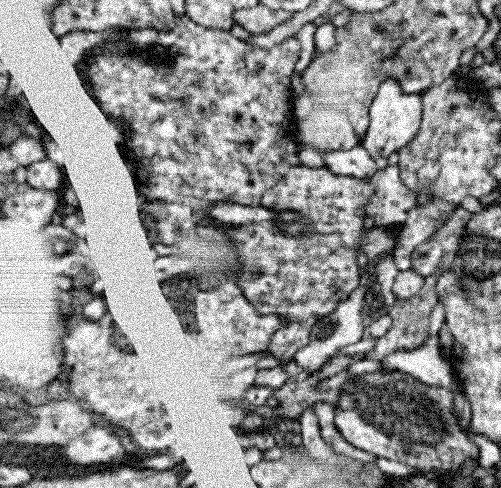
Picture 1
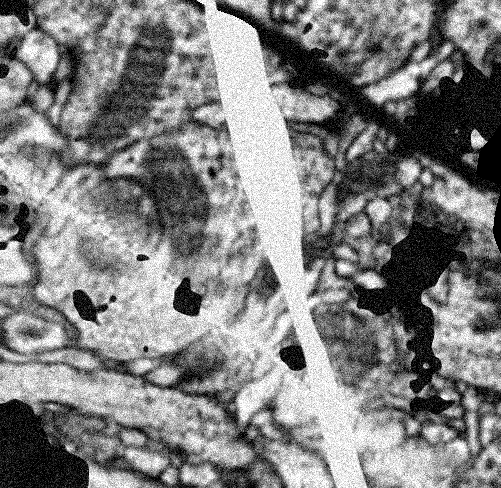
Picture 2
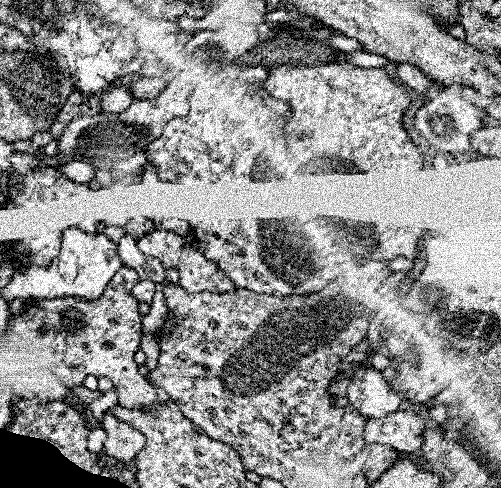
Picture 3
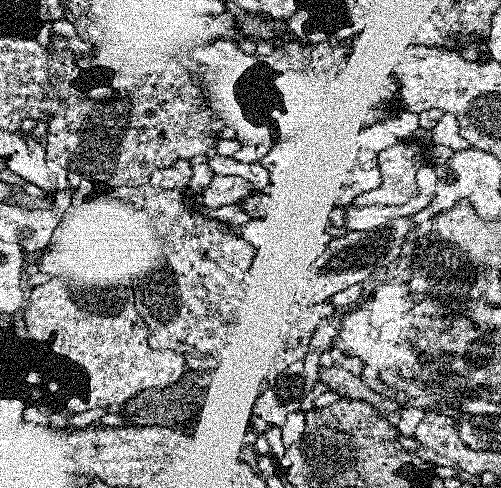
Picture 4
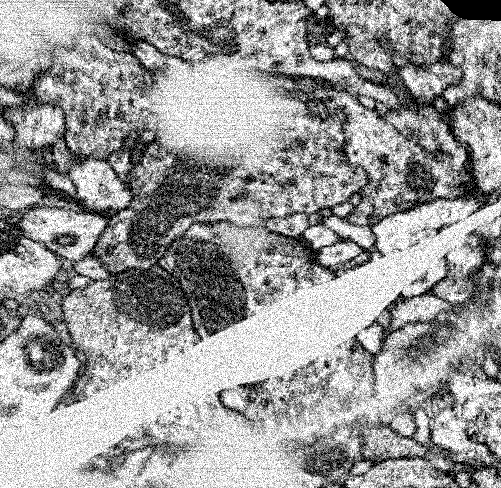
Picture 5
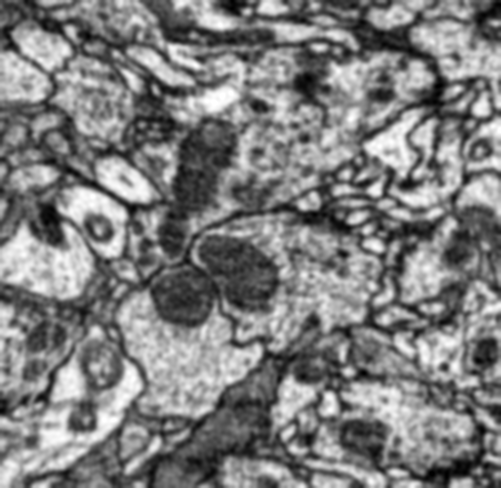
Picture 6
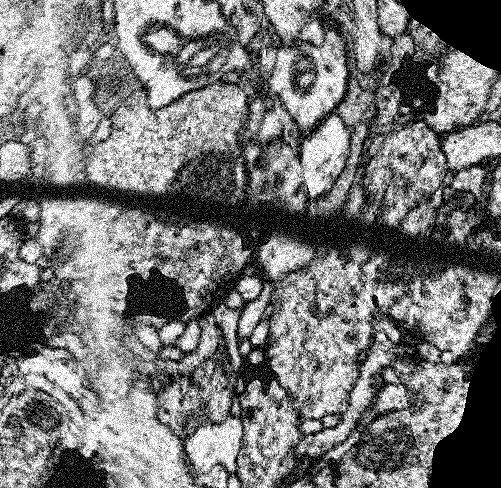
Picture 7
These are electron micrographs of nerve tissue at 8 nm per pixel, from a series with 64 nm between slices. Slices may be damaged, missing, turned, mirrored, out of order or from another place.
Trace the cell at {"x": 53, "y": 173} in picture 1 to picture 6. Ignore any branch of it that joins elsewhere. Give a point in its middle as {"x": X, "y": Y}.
{"x": 117, "y": 177}

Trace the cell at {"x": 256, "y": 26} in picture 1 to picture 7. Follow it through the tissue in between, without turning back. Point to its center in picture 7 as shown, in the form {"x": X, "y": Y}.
{"x": 269, "y": 436}

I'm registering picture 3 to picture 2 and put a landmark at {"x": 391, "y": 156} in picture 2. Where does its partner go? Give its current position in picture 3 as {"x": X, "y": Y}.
{"x": 82, "y": 157}

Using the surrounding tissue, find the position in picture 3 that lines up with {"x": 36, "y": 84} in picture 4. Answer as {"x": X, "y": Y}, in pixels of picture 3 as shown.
{"x": 308, "y": 439}

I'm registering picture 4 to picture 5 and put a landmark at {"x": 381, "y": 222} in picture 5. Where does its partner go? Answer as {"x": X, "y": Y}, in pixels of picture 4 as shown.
{"x": 268, "y": 155}

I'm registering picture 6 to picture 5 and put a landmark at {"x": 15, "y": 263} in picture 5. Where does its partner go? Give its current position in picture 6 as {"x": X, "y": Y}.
{"x": 71, "y": 259}

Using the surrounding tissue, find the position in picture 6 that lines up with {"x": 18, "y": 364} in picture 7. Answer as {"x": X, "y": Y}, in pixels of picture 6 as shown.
{"x": 440, "y": 384}

